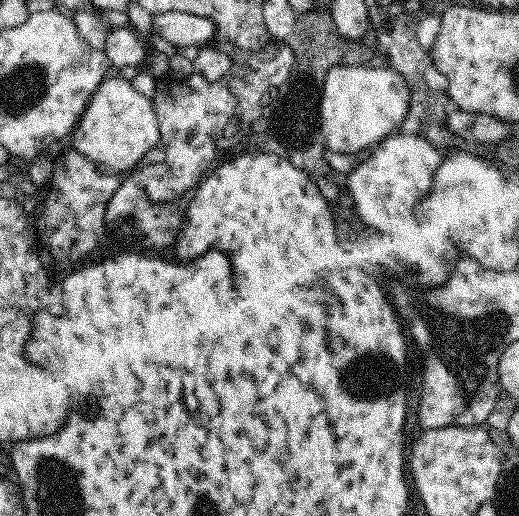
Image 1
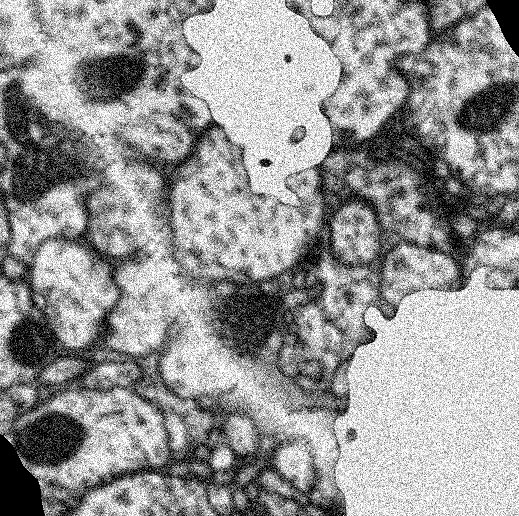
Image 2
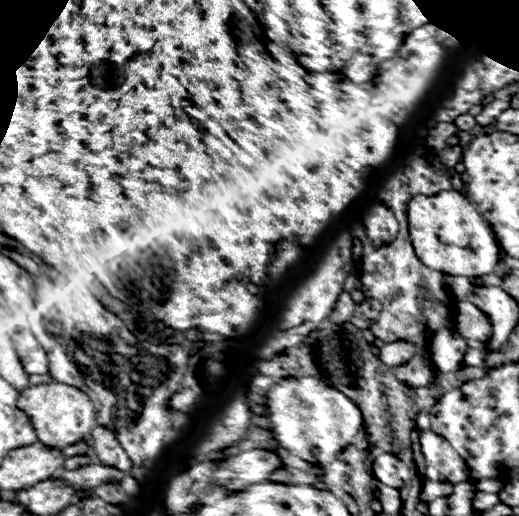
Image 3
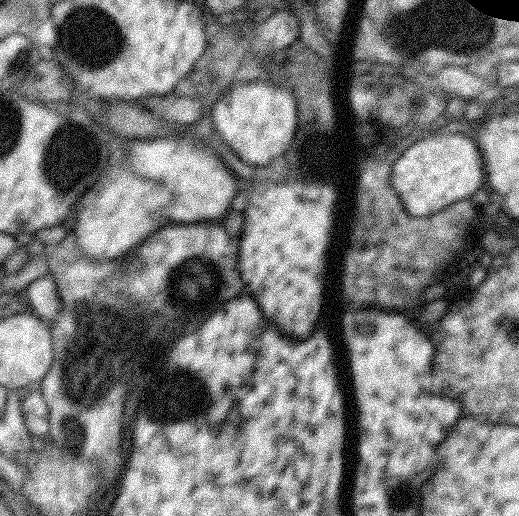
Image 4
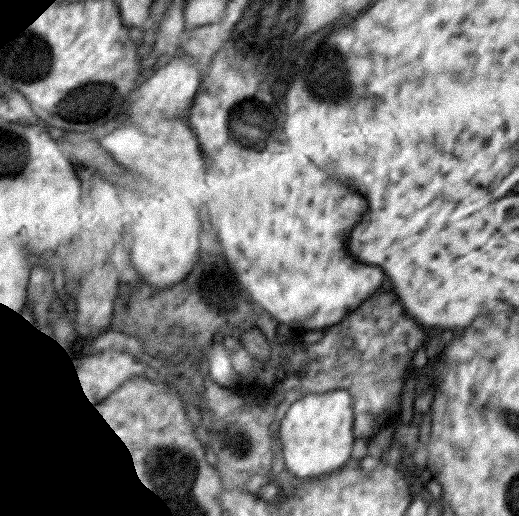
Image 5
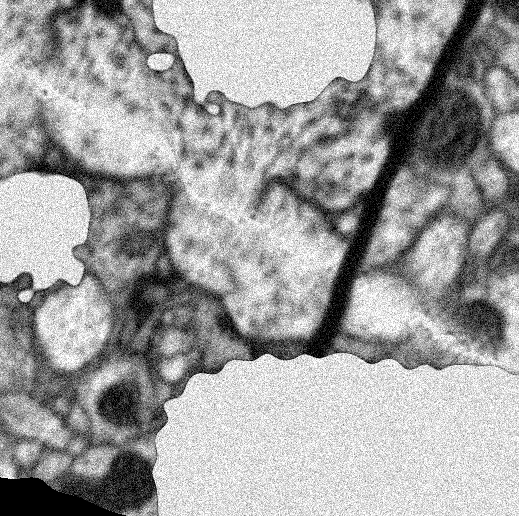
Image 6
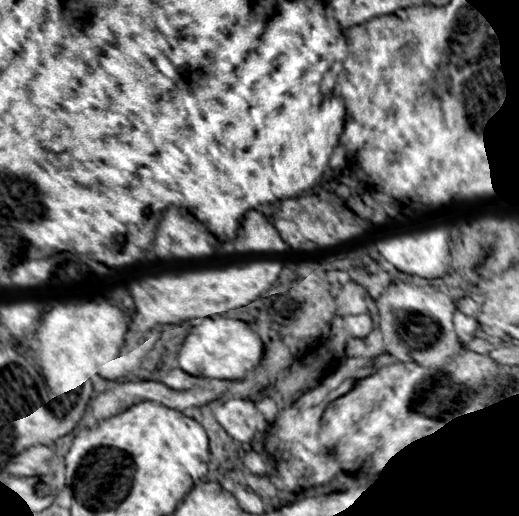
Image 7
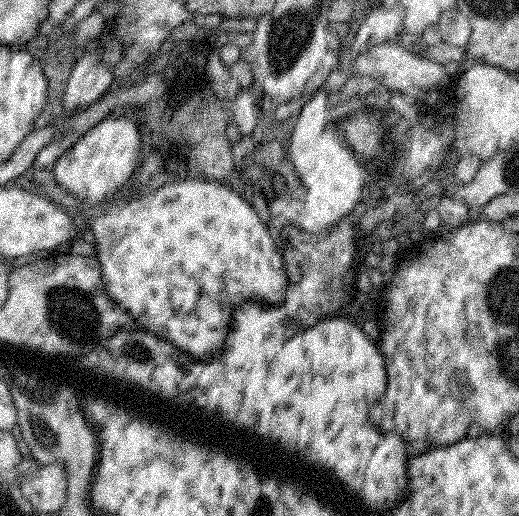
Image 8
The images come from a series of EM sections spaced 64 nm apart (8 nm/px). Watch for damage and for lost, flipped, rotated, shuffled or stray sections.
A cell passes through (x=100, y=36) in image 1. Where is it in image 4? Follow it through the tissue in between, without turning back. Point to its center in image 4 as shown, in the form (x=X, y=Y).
(x=475, y=110)

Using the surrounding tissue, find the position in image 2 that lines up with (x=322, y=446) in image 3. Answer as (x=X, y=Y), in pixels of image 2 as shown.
(x=186, y=381)

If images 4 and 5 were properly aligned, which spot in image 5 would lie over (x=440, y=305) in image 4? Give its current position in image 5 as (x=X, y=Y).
(x=433, y=353)

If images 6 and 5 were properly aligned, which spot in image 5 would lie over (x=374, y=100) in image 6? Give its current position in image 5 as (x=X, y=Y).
(x=366, y=94)

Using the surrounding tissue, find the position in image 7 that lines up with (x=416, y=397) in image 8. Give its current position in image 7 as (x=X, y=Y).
(x=369, y=70)

